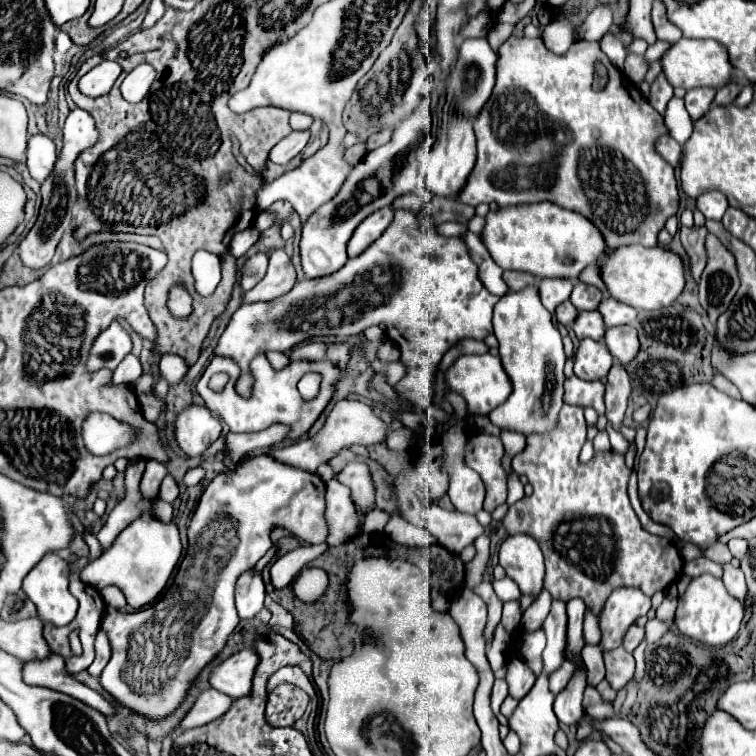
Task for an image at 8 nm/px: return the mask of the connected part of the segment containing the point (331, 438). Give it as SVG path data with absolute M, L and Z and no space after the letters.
M344 399L344 401L338 401L334 405L334 409L330 411L330 415L326 417L324 427L316 435L306 437L306 439L298 441L298 443L292 443L292 445L274 447L272 455L276 459L280 459L282 463L286 463L286 465L294 465L294 467L300 467L304 471L316 473L316 469L320 465L328 463L342 449L346 449L350 445L380 443L380 441L386 441L386 435L388 435L388 425L374 415L374 411L370 409L370 405L366 405L362 401L354 401L354 399Z

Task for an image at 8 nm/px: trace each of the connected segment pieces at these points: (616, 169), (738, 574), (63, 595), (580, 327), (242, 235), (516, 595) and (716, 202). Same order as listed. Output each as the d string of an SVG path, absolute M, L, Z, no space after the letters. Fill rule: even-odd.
M510 35L498 49L496 69L498 75L492 97L478 119L474 119L474 127L478 127L478 161L458 199L468 205L496 201L500 207L538 203L546 199L592 221L598 231L606 235L606 245L612 249L630 243L656 247L658 233L666 219L678 213L680 197L674 167L668 165L654 149L654 141L666 133L664 121L648 101L644 103L642 99L640 103L642 93L636 85L632 85L630 103L628 77L622 77L622 73L602 53L598 43L586 41L572 43L566 55L554 55L544 47L542 39ZM598 61L608 67L610 81L602 91L592 91L594 65Z
M726 563L726 565L722 565L722 567L724 567L724 577L722 577L722 581L724 581L726 589L730 591L732 597L736 597L736 599L740 599L740 603L744 603L744 601L746 601L746 595L748 595L748 591L746 591L746 581L744 581L744 573L742 573L740 569L732 567L730 563Z
M48 553L44 555L44 559L40 559L40 563L36 563L36 567L26 575L24 579L24 593L32 599L32 603L38 607L38 613L42 617L42 621L46 623L54 623L56 627L68 625L78 609L78 601L72 597L72 593L68 591L68 561L64 561L62 557L58 557L56 553Z
M580 311L572 323L572 329L578 339L596 339L596 341L600 341L606 331L598 311Z
M250 227L244 231L236 232L230 241L230 253L238 259L242 255L246 255L246 251L258 241L260 232L254 227Z
M504 577L502 581L494 581L494 591L498 598L503 602L518 601L520 599L520 589L516 587L516 583L508 577Z
M712 191L712 193L700 195L700 197L696 199L696 207L698 207L698 211L700 211L706 219L716 219L716 221L720 221L722 215L724 215L724 211L728 209L728 201L726 201L726 197L724 197L722 193Z

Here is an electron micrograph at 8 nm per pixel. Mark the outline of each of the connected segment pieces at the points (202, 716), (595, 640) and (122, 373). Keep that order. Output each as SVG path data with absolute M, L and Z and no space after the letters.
M206 689L196 697L192 709L180 721L180 729L192 729L192 727L206 725L218 719L220 715L224 715L224 711L228 711L230 705L232 705L232 699L228 695L216 689Z
M586 611L586 619L584 619L583 623L583 635L584 640L588 644L597 645L601 640L601 631L600 625L598 625L598 619L596 619L590 611Z
M126 355L124 361L120 363L120 367L116 367L114 371L114 383L126 383L126 385L132 385L138 377L142 375L142 365L138 361L138 357L134 355Z

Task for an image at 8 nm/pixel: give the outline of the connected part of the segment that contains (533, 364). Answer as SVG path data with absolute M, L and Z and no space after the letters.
M528 285L524 291L508 291L494 309L494 335L500 343L500 359L508 373L514 391L494 411L488 413L492 425L500 429L520 431L524 435L544 433L556 425L558 411L564 395L564 349L562 337L552 323L550 311L540 303L536 285Z

